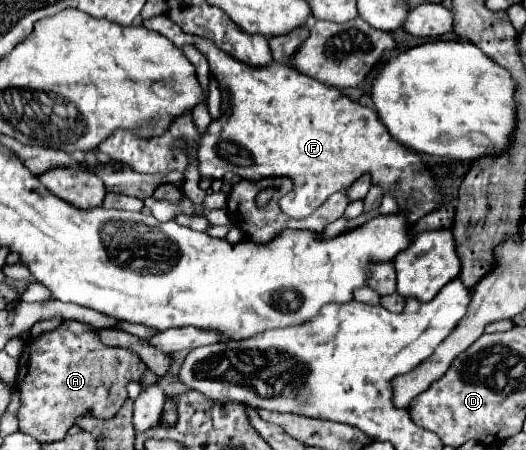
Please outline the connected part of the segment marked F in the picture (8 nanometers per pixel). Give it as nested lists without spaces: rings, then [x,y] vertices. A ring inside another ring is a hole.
[[[157,16],[143,24],[149,30],[167,36],[179,48],[195,42],[195,46],[207,56],[221,90],[229,92],[231,114],[211,122],[203,136],[199,136],[191,114],[177,118],[173,128],[153,140],[141,140],[133,132],[117,130],[99,146],[99,150],[111,160],[121,160],[141,174],[185,172],[189,162],[187,150],[177,150],[173,146],[177,138],[185,138],[189,148],[197,146],[199,172],[203,176],[223,178],[225,172],[237,172],[243,180],[251,182],[269,176],[289,176],[293,180],[293,189],[279,200],[279,206],[291,218],[307,218],[331,194],[347,190],[365,174],[369,174],[371,182],[379,184],[385,194],[389,192],[395,196],[399,212],[409,224],[443,206],[443,190],[427,170],[427,164],[417,152],[403,148],[391,138],[373,108],[361,106],[339,88],[327,86],[279,62],[263,68],[245,66],[217,50],[211,42],[201,42],[201,38],[185,34],[167,16]]]

